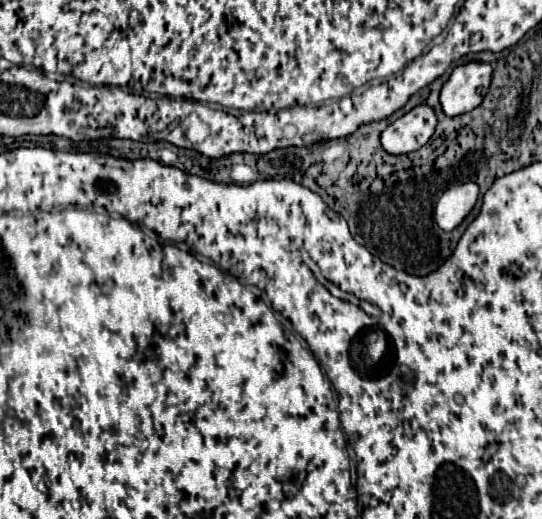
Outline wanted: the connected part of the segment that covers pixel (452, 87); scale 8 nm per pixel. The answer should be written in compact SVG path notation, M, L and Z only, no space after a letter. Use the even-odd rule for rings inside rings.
M471 61L453 69L441 89L441 107L447 117L457 117L473 111L485 97L491 83L491 65Z

